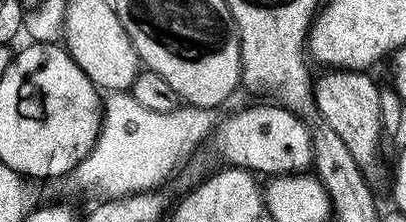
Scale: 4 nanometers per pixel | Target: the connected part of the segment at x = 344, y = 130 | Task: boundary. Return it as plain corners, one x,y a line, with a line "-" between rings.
329,68
324,71
322,78
315,82
315,97
317,112
321,114
325,124
330,125
336,135
347,144
355,164
361,169
366,179
374,180
384,172
381,163
381,110
380,92
382,87
376,85
368,77
368,73
359,70
339,70

